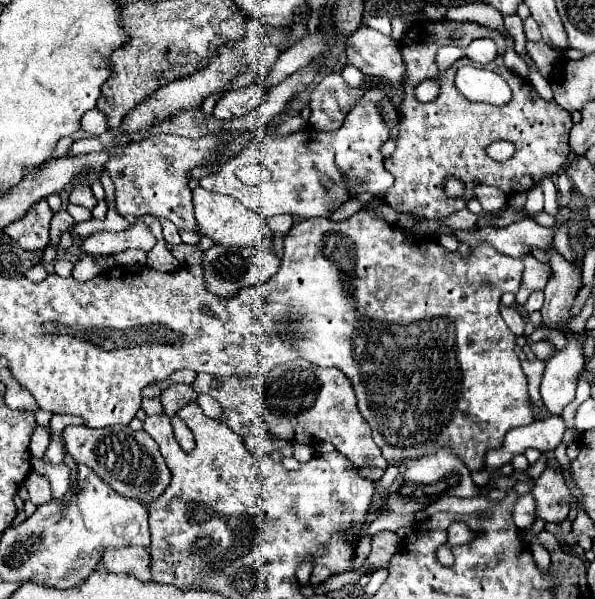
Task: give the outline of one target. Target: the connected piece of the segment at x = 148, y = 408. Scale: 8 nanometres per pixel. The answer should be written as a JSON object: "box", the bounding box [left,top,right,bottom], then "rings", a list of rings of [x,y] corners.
{"box":[142,395,164,415],"rings":[[[160,395],[154,397],[154,399],[142,399],[142,411],[146,415],[160,415],[160,413],[164,413],[164,407],[160,403]]]}

